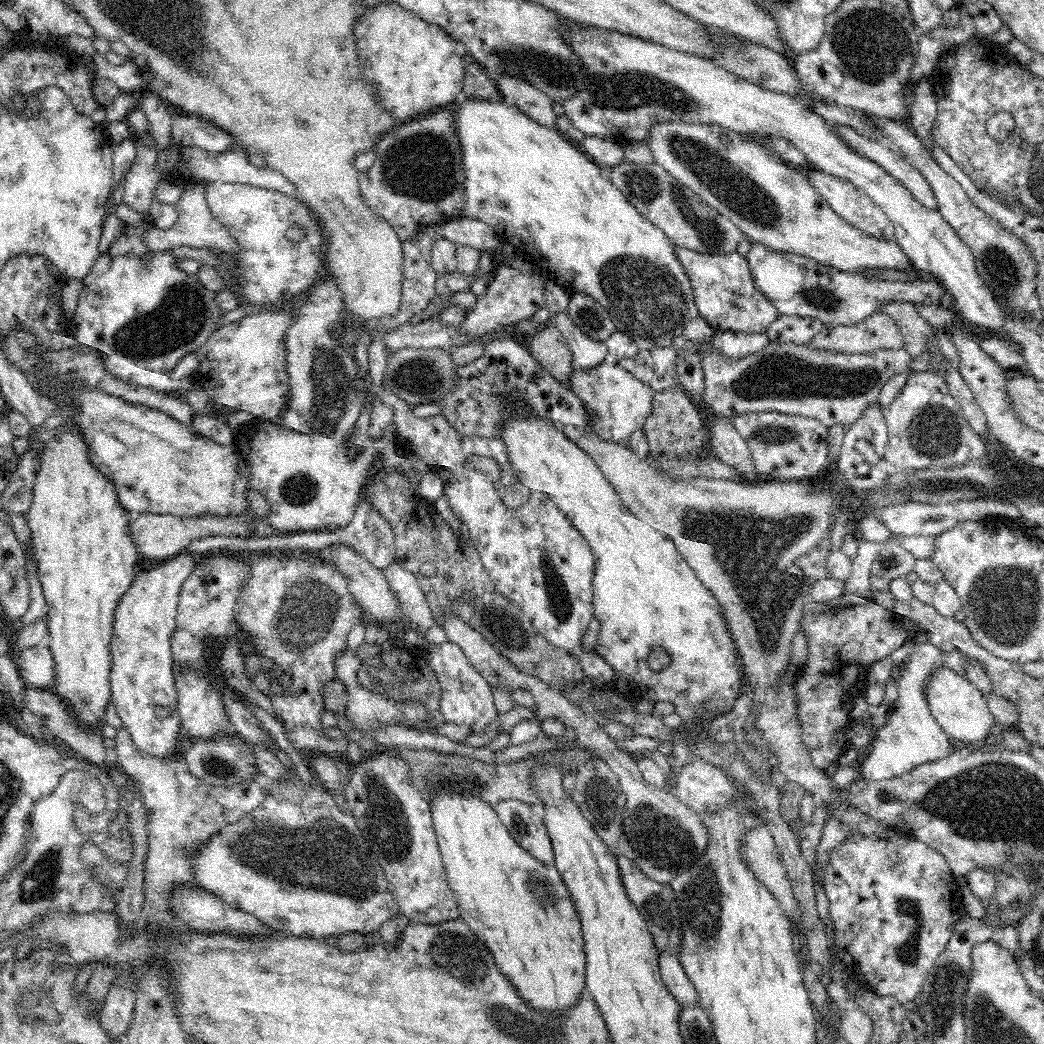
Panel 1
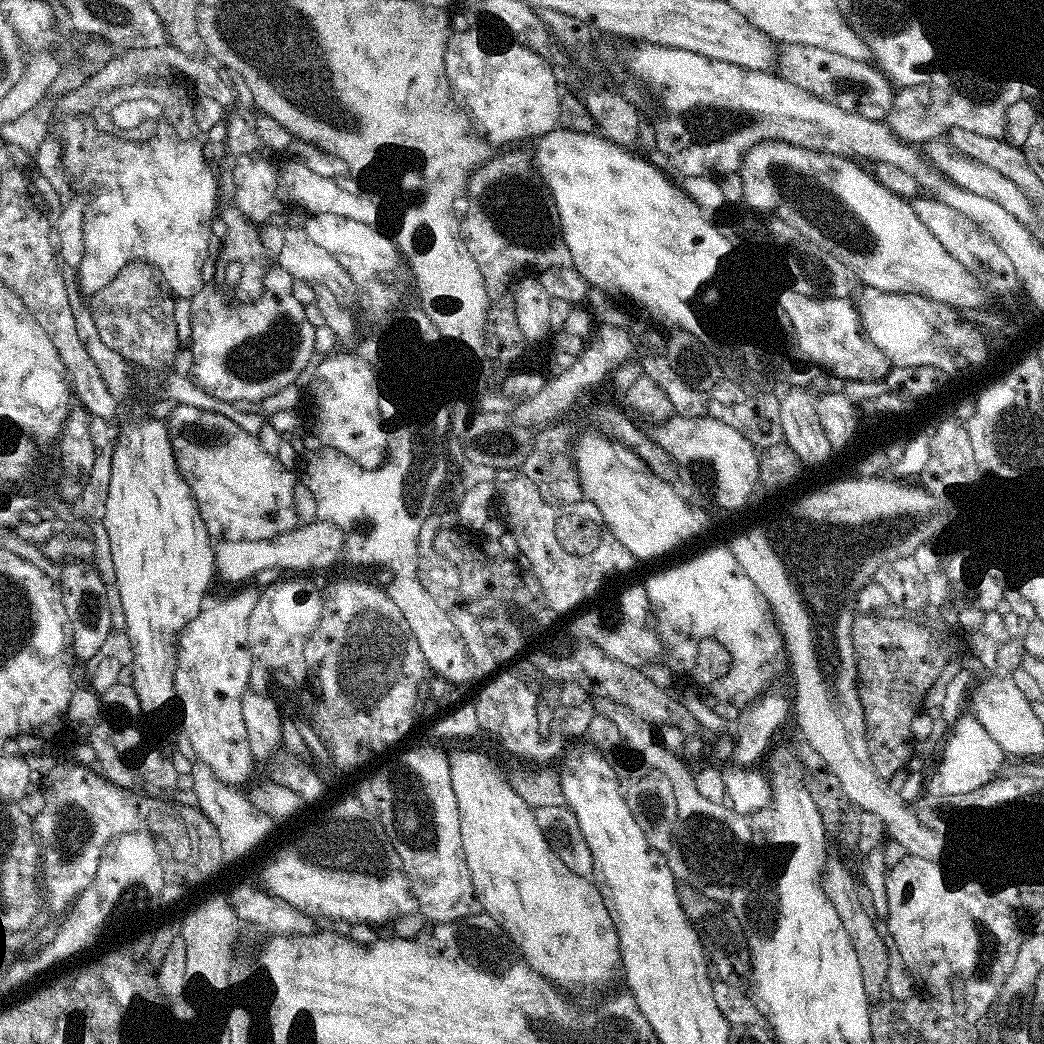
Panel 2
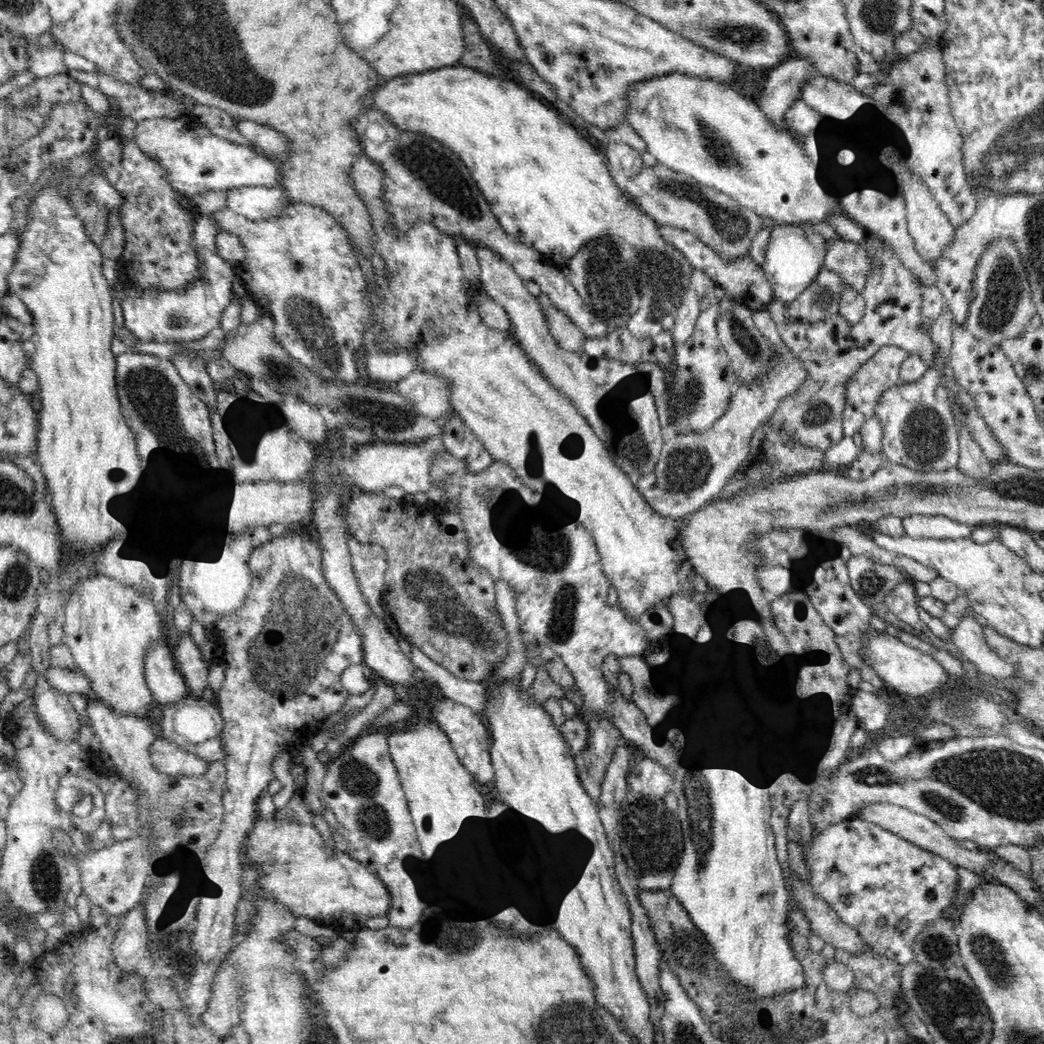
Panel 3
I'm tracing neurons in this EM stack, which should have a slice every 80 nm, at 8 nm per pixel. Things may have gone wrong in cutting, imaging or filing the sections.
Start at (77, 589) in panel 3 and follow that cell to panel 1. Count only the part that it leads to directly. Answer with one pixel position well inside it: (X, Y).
(145, 617)

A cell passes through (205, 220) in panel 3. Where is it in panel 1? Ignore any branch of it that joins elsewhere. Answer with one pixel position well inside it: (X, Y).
(138, 318)

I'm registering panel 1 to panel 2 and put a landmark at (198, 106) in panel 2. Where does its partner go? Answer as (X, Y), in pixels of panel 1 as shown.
(91, 90)

